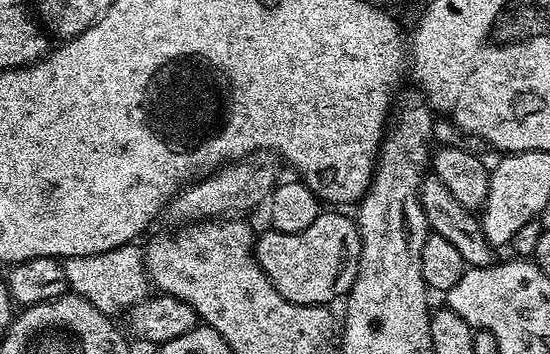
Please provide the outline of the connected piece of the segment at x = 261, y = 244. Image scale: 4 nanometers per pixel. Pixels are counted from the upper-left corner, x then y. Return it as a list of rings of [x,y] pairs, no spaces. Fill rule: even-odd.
[[[331,211],[335,213],[320,212],[309,227],[305,227],[303,233],[276,233],[274,231],[260,232],[255,242],[255,259],[259,266],[265,271],[269,283],[278,293],[286,299],[298,305],[321,305],[330,306],[330,301],[342,298],[351,292],[351,285],[355,281],[355,276],[359,270],[359,260],[361,259],[361,247],[363,240],[359,234],[359,226],[354,220],[346,217],[346,212]]]

